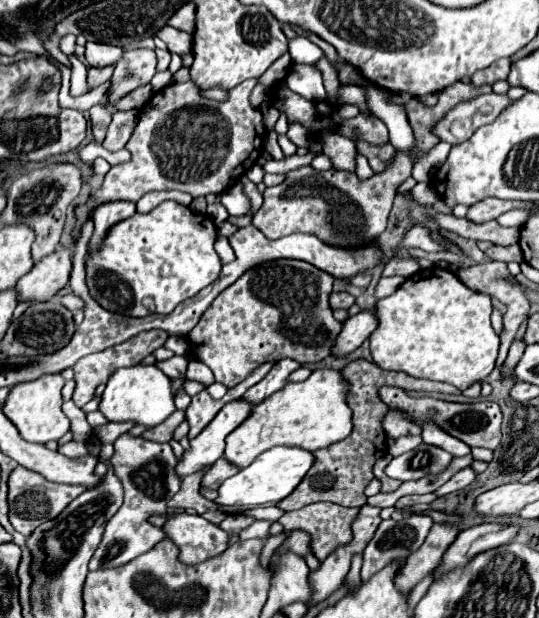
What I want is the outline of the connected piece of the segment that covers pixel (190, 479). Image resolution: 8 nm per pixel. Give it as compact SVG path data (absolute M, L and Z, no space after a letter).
M206 469L198 471L198 473L192 473L192 475L186 475L182 477L182 485L180 485L180 491L168 501L170 507L180 507L180 509L196 509L198 515L206 513L206 511L218 511L220 507L214 505L212 501L208 501L206 497L200 495L200 475L204 473Z

